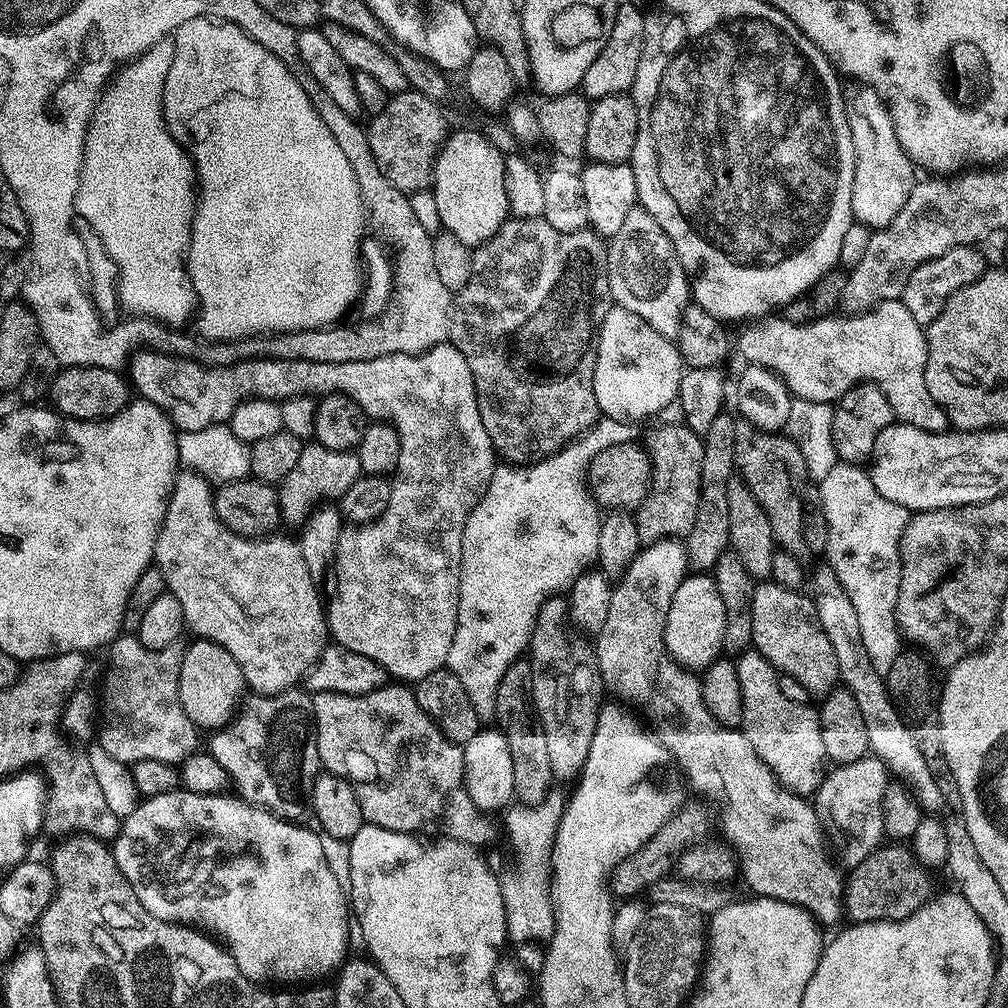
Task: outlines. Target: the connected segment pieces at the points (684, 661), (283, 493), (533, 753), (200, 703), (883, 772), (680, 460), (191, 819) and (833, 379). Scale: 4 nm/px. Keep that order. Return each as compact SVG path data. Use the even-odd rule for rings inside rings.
M689 574L674 590L674 602L670 602L670 614L666 614L664 641L666 650L678 663L689 670L703 670L721 659L726 634L726 606L722 606L722 594L708 574Z
M305 443L302 454L298 454L294 470L290 470L290 474L286 474L286 478L278 485L281 521L285 525L303 525L318 508L339 501L340 496L346 494L346 490L350 490L350 486L354 486L361 475L355 451L326 450L326 446L321 444Z
M521 658L515 660L512 665L506 670L506 674L502 674L502 682L498 682L498 694L496 695L496 714L494 717L495 723L498 725L498 731L506 738L506 746L510 748L510 763L514 766L514 796L521 804L538 804L546 798L546 794L553 791L554 781L552 771L550 770L550 757L546 751L546 734L542 730L539 719L536 715L536 710L532 706L532 666L527 659Z
M199 638L193 639L191 642L193 644L189 643L184 649L182 670L178 682L182 710L186 710L190 722L194 722L197 729L219 730L231 723L232 717L236 715L245 699L244 675L238 662L234 662L234 658L230 658L230 654L226 654L226 650L222 650L222 646Z
M869 754L858 762L833 767L814 794L814 807L820 827L830 841L835 859L845 869L856 868L858 862L865 860L875 848L881 847L885 839L884 793L887 792L889 783L888 769L881 760Z
M683 422L660 424L649 430L642 447L651 464L651 481L647 495L634 512L640 539L649 545L657 540L687 537L694 526L694 518L698 518L704 449L701 433Z
M177 790L141 799L136 809L129 816L123 817L120 833L114 841L114 855L116 865L122 870L130 886L134 886L138 902L142 902L142 906L150 910L154 918L162 918L171 924L183 924L186 928L195 928L197 932L215 938L234 958L236 972L244 975L245 977L241 977L245 981L261 986L275 985L272 984L275 980L280 986L308 986L313 982L323 981L320 980L323 976L331 977L349 955L347 952L348 944L350 945L350 901L346 895L345 885L338 878L334 878L330 866L326 866L326 854L322 854L320 832L311 832L308 828L300 827L304 826L291 820L281 820L273 812L257 808L255 804L247 803L232 794L203 796L187 790Z
M887 300L859 314L831 314L808 324L795 324L772 314L749 323L745 328L748 329L740 336L740 352L745 361L768 368L779 376L793 397L832 404L846 394L846 390L867 382L877 384L886 392L886 402L890 402L892 415L899 423L913 424L927 432L943 432L949 427L948 415L942 406L938 406L938 402L934 402L934 398L930 398L930 390L926 390L928 338L925 329L914 322L910 310L906 310L900 300Z

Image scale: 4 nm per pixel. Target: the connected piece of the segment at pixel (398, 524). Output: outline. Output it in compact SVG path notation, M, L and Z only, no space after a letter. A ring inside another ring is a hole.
M451 342L436 344L433 348L428 348L425 352L416 354L390 354L389 356L379 356L373 360L351 360L350 362L306 362L298 358L282 358L271 356L261 360L243 360L234 366L218 366L217 368L207 368L198 362L194 362L186 356L167 356L161 352L151 350L141 350L135 353L130 362L132 376L130 384L136 388L141 397L149 400L154 406L158 406L172 419L173 426L180 432L190 430L206 430L206 426L215 424L227 424L229 418L238 410L238 406L247 400L289 400L299 396L310 396L319 398L329 396L337 392L346 394L362 406L362 410L367 414L369 421L383 422L391 424L392 429L398 434L400 449L398 450L398 466L391 477L392 489L390 490L390 506L378 519L371 524L359 526L348 526L340 533L338 550L336 551L336 562L334 565L334 577L336 576L336 594L334 600L327 603L326 615L328 618L328 631L331 639L335 643L342 645L348 650L354 650L358 654L366 654L368 658L374 658L383 665L385 673L394 677L400 682L415 682L426 678L426 674L434 674L434 670L445 667L450 654L450 642L454 642L454 630L458 626L458 594L460 593L460 559L462 558L462 534L466 530L466 518L478 506L482 494L486 494L486 486L490 486L490 478L498 466L496 451L492 448L490 434L486 434L486 426L482 426L482 414L478 414L478 398L474 390L474 378L470 374L470 366L466 366L466 358L458 354L458 350Z

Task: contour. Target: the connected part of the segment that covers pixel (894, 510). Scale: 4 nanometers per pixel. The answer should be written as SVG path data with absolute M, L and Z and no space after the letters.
M838 462L834 470L830 470L830 474L818 482L828 527L826 562L850 594L850 602L854 602L858 626L862 629L862 643L866 646L866 654L870 654L870 662L874 662L874 670L886 678L890 674L890 666L894 666L894 658L902 651L902 637L900 629L896 627L896 603L900 585L900 539L908 525L910 513L908 509L898 506L898 502L884 498L874 486L871 475L862 469L860 464Z

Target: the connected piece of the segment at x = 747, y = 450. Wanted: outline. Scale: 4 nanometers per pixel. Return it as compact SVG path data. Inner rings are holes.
M740 418L734 426L734 462L736 472L744 485L758 498L758 506L766 510L770 518L770 530L774 534L779 551L789 552L801 562L813 559L810 546L804 537L804 501L802 499L809 483L806 462L802 462L802 450L794 446L787 434L767 432L755 428L747 420Z

